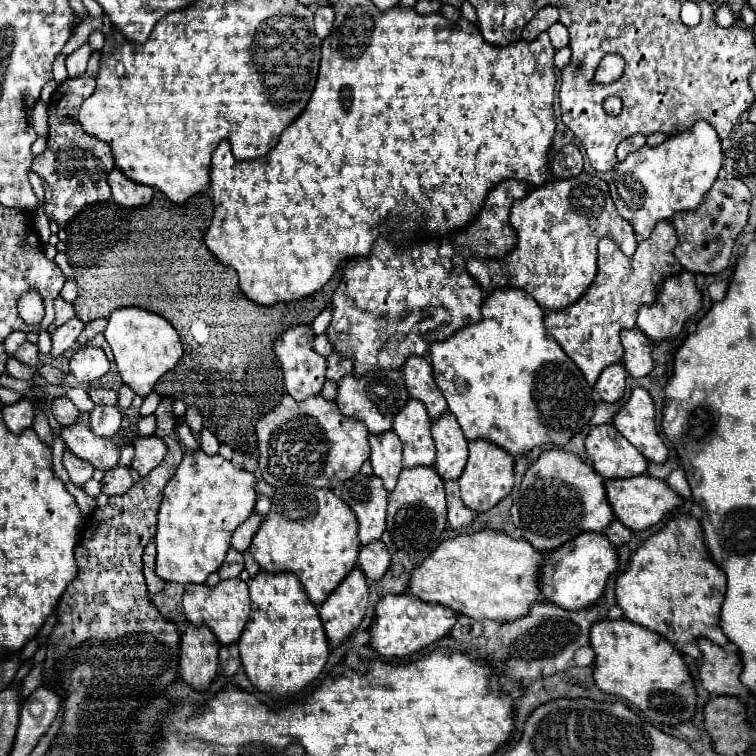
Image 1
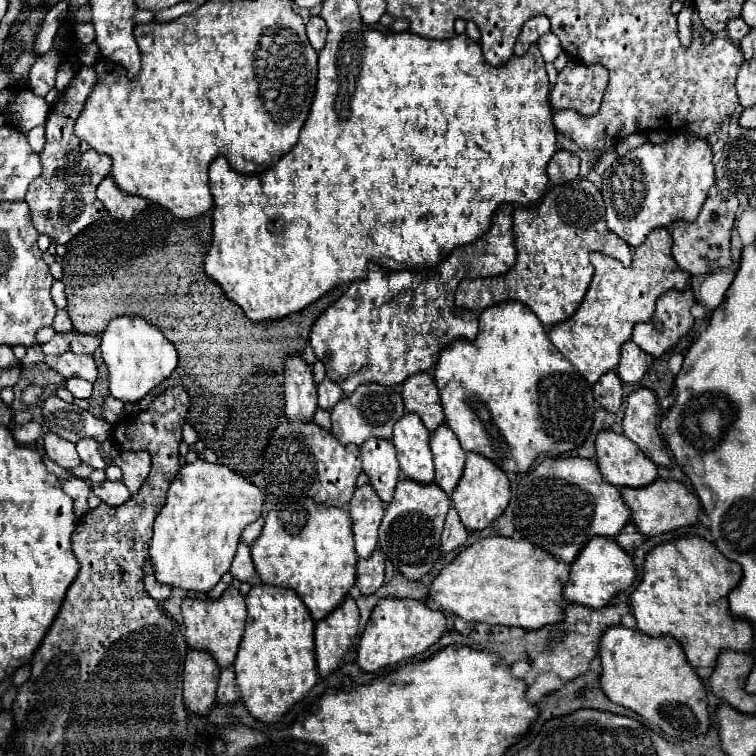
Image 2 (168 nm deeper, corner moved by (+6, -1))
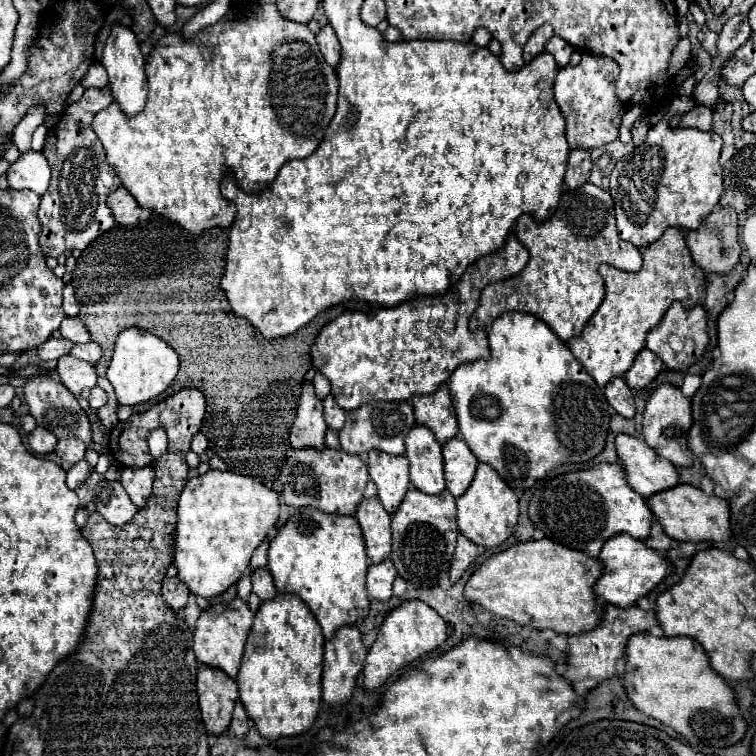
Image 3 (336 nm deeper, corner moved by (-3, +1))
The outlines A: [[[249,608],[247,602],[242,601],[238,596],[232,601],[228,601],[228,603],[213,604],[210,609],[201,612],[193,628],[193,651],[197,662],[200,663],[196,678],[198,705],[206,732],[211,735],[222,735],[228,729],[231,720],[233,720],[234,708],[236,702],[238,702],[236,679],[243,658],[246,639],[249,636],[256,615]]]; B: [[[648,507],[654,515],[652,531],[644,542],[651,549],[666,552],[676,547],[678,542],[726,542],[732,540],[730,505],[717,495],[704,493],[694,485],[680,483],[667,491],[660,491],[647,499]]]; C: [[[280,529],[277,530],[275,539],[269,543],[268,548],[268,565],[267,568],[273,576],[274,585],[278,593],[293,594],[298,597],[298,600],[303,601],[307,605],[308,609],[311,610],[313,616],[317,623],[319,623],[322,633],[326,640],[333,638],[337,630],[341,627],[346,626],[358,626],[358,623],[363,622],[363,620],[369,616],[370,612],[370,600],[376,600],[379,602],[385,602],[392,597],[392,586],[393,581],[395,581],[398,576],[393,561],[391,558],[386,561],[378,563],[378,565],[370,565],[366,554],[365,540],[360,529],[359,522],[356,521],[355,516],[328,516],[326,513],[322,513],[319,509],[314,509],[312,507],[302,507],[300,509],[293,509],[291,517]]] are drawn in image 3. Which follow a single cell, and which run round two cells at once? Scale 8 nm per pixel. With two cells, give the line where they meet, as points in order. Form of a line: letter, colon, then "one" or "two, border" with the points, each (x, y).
A: two, border (200, 665), (219, 668), (235, 680)
B: two, border (654, 519), (664, 531), (676, 543)
C: two, border (370, 565), (365, 576), (365, 586), (367, 594), (371, 598)

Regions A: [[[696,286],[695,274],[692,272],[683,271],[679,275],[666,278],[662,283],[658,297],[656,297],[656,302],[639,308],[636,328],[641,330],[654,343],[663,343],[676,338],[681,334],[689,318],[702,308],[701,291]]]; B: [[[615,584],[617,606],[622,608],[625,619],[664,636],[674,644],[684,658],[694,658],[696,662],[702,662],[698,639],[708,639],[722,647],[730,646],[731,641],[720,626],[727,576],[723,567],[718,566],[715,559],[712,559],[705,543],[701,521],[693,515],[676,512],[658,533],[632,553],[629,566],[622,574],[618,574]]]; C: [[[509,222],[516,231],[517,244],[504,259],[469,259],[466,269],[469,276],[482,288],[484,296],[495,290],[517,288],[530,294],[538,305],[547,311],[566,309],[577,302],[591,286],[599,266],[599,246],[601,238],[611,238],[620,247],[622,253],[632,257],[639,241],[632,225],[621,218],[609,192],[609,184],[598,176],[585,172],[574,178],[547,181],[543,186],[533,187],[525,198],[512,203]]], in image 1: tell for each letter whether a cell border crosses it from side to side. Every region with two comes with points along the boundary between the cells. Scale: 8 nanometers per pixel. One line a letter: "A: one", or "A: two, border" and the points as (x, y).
A: one
B: one
C: one

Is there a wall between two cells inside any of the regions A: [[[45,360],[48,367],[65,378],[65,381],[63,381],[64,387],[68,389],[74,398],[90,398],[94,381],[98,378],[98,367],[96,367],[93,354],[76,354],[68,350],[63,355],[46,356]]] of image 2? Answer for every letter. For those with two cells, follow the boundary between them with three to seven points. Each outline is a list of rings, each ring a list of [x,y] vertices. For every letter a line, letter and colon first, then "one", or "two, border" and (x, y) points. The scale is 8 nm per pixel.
A: two, border (65, 379), (79, 376), (93, 383)

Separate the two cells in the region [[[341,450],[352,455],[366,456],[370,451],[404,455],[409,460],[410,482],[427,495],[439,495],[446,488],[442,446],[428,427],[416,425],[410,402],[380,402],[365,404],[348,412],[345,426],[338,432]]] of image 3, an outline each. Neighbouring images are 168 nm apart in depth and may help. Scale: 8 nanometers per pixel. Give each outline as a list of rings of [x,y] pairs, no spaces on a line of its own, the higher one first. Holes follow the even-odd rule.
[[[370,402],[354,412],[348,412],[345,426],[338,432],[340,447],[352,455],[366,456],[374,450],[390,455],[404,455],[407,434],[415,425],[416,420],[410,402]]]
[[[412,426],[407,434],[404,454],[409,460],[412,488],[427,495],[439,495],[445,491],[442,446],[428,427]]]

